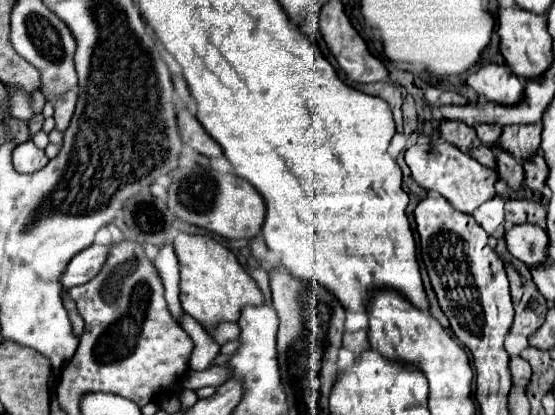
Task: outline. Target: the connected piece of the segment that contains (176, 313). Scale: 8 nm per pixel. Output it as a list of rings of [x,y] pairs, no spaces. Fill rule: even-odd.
[[[165,244],[159,250],[153,264],[155,264],[155,268],[157,268],[157,272],[159,272],[161,280],[163,280],[169,310],[171,310],[173,318],[179,320],[183,310],[181,310],[181,304],[179,304],[179,262],[177,262],[177,256],[173,252],[173,246]]]

